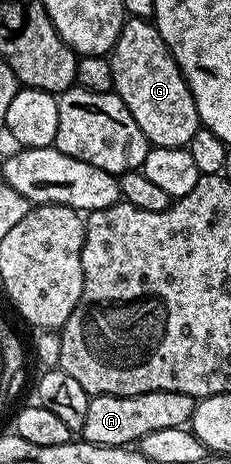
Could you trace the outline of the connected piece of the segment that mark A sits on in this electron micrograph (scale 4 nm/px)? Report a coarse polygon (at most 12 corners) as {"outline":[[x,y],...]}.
{"outline":[[186,393],[94,395],[83,442],[139,444],[154,429],[188,427]]}

